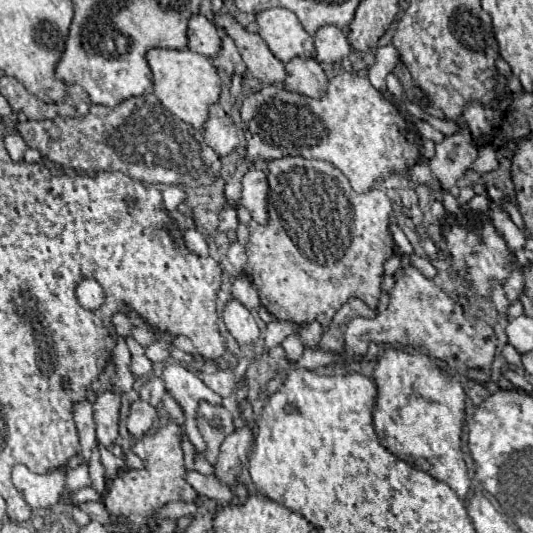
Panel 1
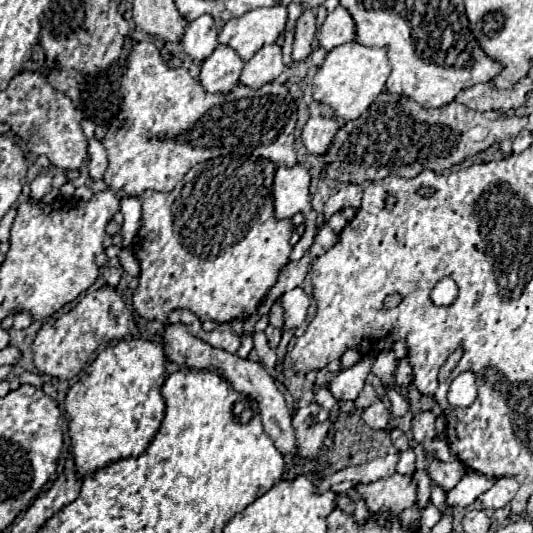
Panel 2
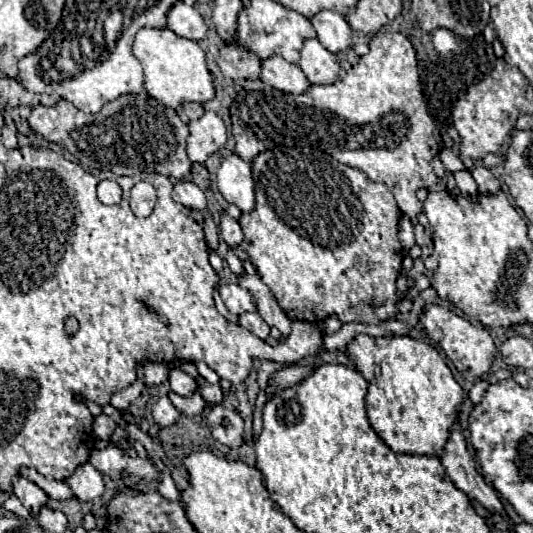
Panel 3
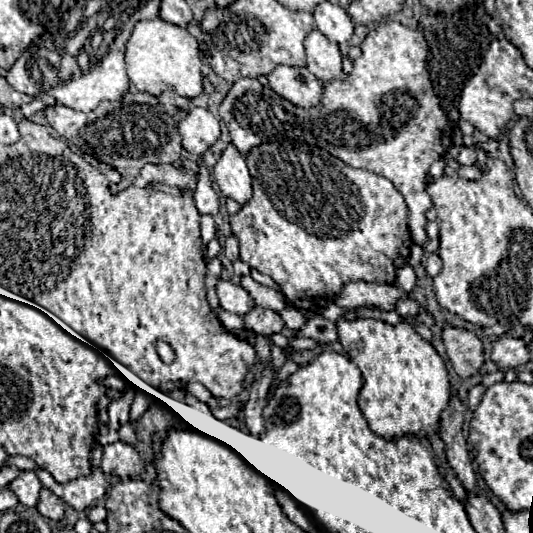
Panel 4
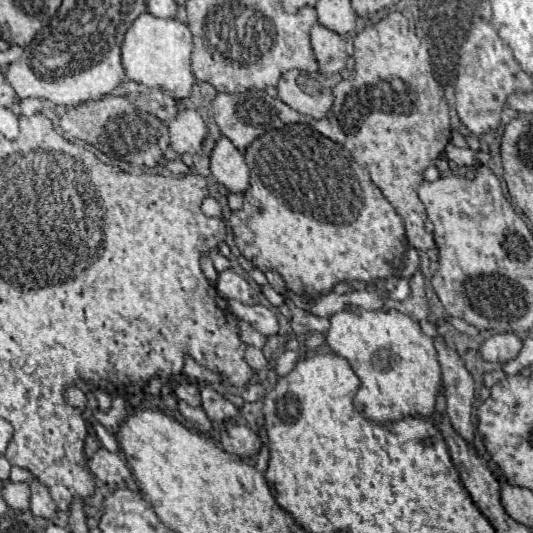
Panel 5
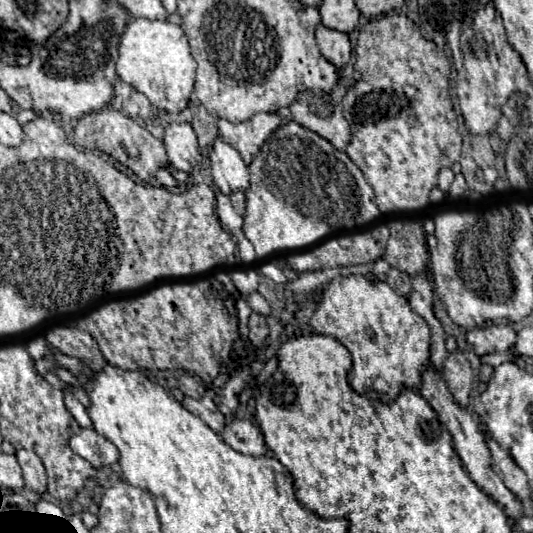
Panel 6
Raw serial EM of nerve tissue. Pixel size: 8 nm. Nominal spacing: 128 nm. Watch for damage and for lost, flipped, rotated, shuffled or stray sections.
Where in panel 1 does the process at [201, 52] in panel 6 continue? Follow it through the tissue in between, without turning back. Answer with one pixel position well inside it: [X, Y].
[280, 29]

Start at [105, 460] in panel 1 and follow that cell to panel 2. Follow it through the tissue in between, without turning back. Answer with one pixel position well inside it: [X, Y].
[423, 482]

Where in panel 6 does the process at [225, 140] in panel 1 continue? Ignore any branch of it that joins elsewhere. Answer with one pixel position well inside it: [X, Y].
[183, 146]

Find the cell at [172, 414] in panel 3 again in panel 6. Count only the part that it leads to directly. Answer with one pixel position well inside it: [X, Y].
[206, 408]

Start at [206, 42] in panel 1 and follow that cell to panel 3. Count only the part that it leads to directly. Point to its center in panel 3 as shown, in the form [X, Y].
[183, 19]

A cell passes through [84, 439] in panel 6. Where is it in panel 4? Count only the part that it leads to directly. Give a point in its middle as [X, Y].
[118, 458]

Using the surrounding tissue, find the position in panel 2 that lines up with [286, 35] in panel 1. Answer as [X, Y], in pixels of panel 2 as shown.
[246, 35]

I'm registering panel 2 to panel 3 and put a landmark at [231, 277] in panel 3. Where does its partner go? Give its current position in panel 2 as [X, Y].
[301, 277]

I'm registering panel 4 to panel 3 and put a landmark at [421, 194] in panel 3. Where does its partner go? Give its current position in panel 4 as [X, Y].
[424, 188]

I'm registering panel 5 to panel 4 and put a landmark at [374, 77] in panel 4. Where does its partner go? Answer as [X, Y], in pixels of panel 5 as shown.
[374, 78]

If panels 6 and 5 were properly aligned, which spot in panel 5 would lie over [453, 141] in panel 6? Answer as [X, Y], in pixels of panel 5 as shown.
[448, 121]

